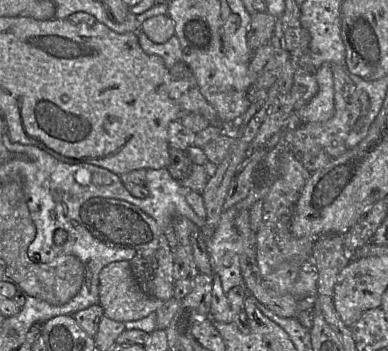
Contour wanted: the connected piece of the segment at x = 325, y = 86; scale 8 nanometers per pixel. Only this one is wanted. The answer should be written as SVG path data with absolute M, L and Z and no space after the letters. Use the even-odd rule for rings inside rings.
M322 64L315 72L319 86L317 94L300 110L292 113L290 126L299 123L323 122L334 114L334 90L329 64Z

